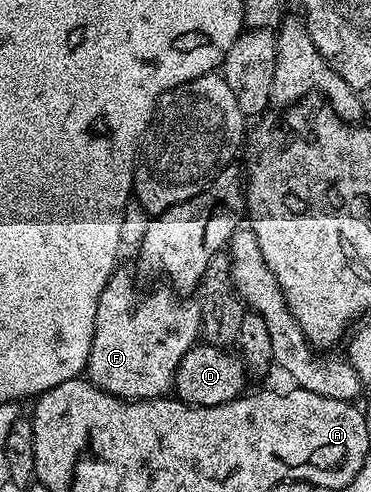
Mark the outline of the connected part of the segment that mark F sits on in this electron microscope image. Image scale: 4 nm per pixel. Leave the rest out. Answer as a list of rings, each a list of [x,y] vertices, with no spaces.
[[[115,270],[101,289],[85,375],[102,391],[124,401],[162,399],[174,388],[179,362],[200,338],[200,308],[179,307],[180,296],[167,285],[138,299],[134,277],[123,270]]]

